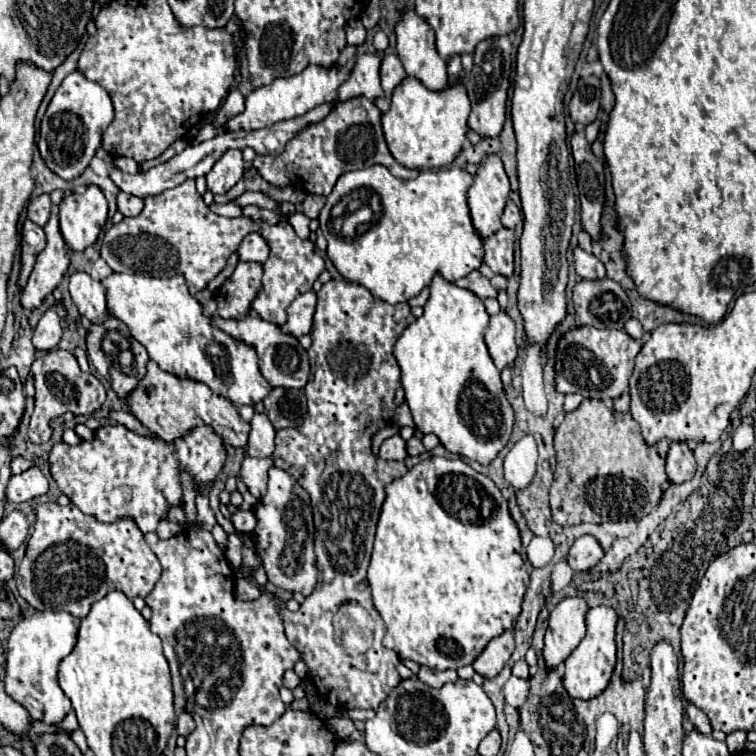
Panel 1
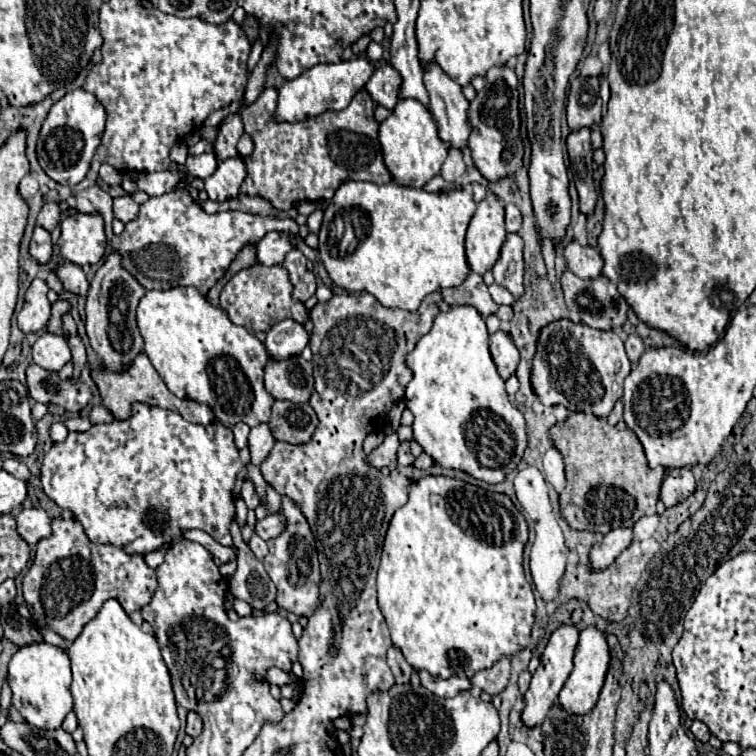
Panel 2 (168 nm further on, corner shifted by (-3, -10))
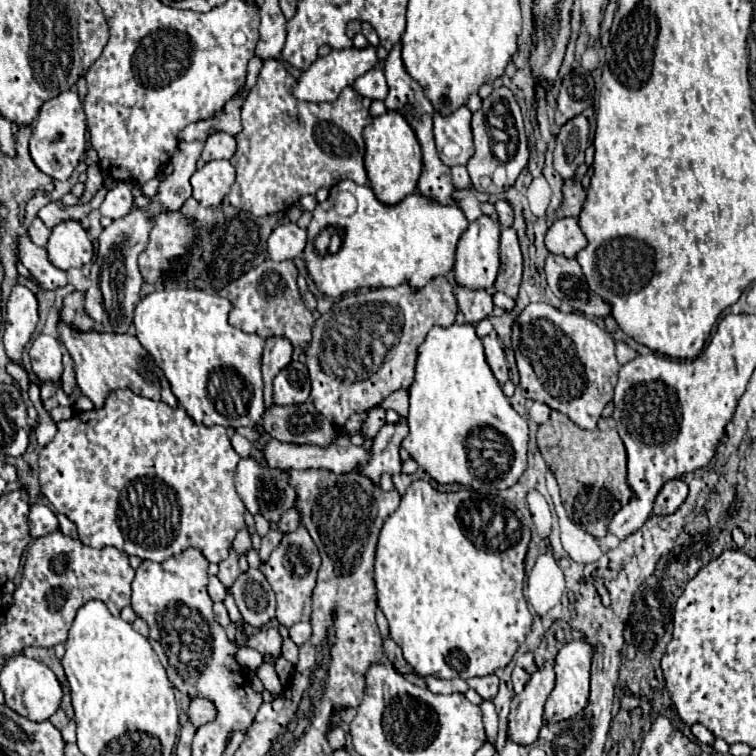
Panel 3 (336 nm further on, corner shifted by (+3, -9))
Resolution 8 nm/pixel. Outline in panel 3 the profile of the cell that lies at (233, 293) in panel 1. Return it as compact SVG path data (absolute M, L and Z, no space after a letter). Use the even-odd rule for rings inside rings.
M265 260L261 266L233 280L219 294L233 302L233 310L229 314L229 322L233 326L245 332L255 332L261 338L281 336L287 338L293 344L293 348L307 350L311 342L311 330L315 326L315 318L301 302L301 294L297 286L297 268L291 260L283 260L283 262Z

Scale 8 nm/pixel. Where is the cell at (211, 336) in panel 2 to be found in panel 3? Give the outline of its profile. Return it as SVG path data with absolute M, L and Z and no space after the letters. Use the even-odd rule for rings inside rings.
M157 288L135 306L135 328L139 342L149 350L157 366L167 376L179 406L203 426L255 426L263 412L263 380L261 354L265 340L257 334L247 334L227 322L233 304L221 298L217 290L189 290L189 288Z

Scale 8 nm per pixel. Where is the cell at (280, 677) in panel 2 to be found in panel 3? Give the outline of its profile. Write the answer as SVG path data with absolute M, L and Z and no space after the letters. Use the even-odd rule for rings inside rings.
M239 648L239 650L235 652L235 660L237 660L237 664L243 666L245 670L255 672L255 668L263 662L263 656L261 656L257 650L253 650L253 648Z

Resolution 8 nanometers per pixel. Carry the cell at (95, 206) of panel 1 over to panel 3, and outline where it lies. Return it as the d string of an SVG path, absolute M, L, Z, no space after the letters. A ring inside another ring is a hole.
M75 220L57 224L45 248L49 262L59 270L81 268L93 258L93 242L89 240L87 230L83 230L83 226Z

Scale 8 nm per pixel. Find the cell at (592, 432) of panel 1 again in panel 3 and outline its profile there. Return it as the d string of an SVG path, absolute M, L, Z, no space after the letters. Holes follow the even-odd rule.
M553 410L549 420L537 430L537 444L547 466L557 478L561 500L569 518L591 536L601 538L601 530L607 530L607 524L617 514L617 510L633 496L625 482L625 446L613 426L613 420L601 418L595 430L583 430L575 426L565 414Z

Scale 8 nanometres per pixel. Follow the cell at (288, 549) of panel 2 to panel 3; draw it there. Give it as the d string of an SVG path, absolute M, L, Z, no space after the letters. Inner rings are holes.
M299 526L295 532L285 534L281 544L271 552L267 564L261 564L261 570L277 596L277 620L283 626L291 628L297 622L309 622L311 592L315 588L319 566L321 566L321 558L319 558L317 546L311 540L305 526Z

